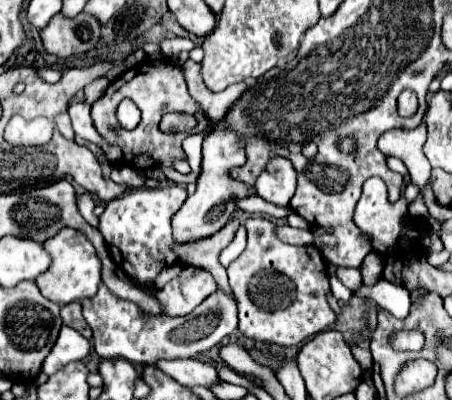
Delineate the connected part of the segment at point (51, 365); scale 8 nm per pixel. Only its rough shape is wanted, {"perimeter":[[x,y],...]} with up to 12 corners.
{"perimeter":[[63,325],[45,359],[45,375],[89,355],[91,343]]}

